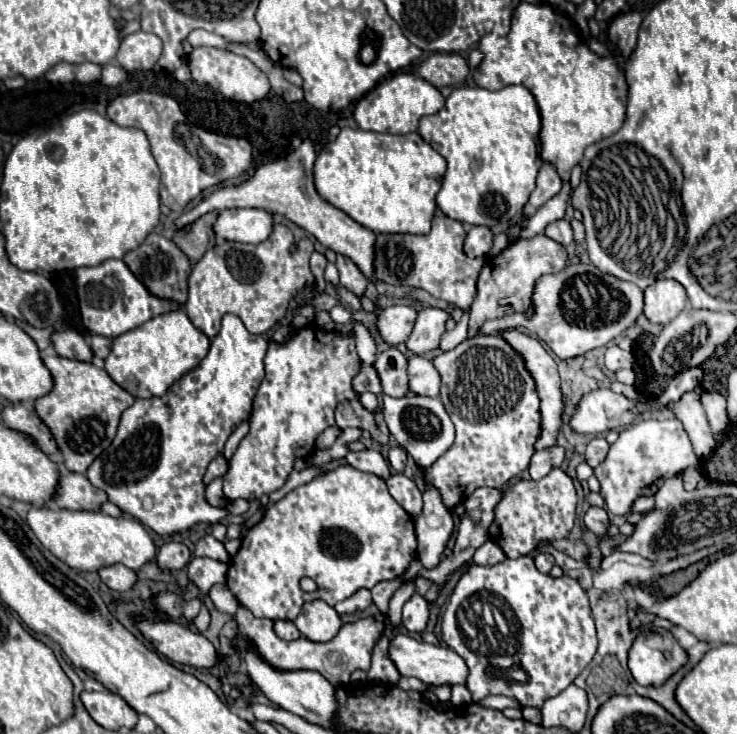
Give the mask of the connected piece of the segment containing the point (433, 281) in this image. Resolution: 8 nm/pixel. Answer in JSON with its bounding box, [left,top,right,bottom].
[375,212,485,310]

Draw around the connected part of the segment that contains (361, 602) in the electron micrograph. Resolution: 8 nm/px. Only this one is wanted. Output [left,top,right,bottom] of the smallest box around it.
[335,590,371,616]

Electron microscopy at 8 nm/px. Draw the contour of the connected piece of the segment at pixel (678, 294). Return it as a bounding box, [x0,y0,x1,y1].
[643,278,687,324]

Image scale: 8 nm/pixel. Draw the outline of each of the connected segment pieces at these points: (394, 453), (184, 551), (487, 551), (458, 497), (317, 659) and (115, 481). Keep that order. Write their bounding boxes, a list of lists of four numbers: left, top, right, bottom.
[[387,446,407,472],[157,542,191,572],[473,540,507,566],[423,334,541,508],[233,606,385,688],[87,314,265,536]]

